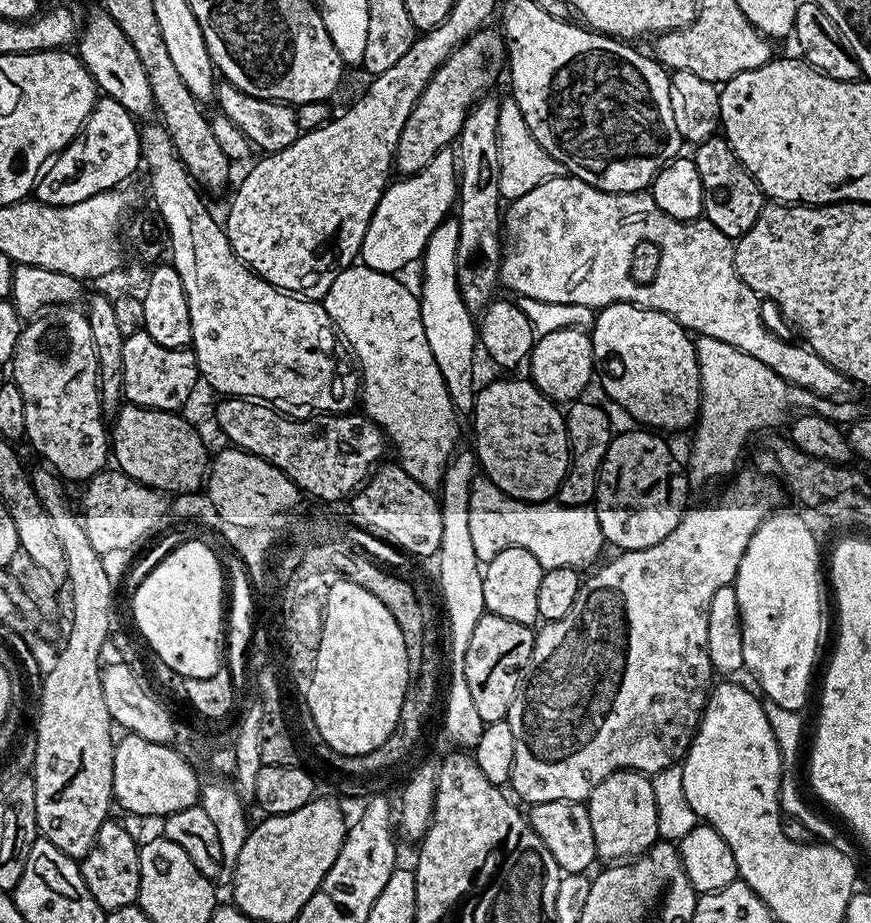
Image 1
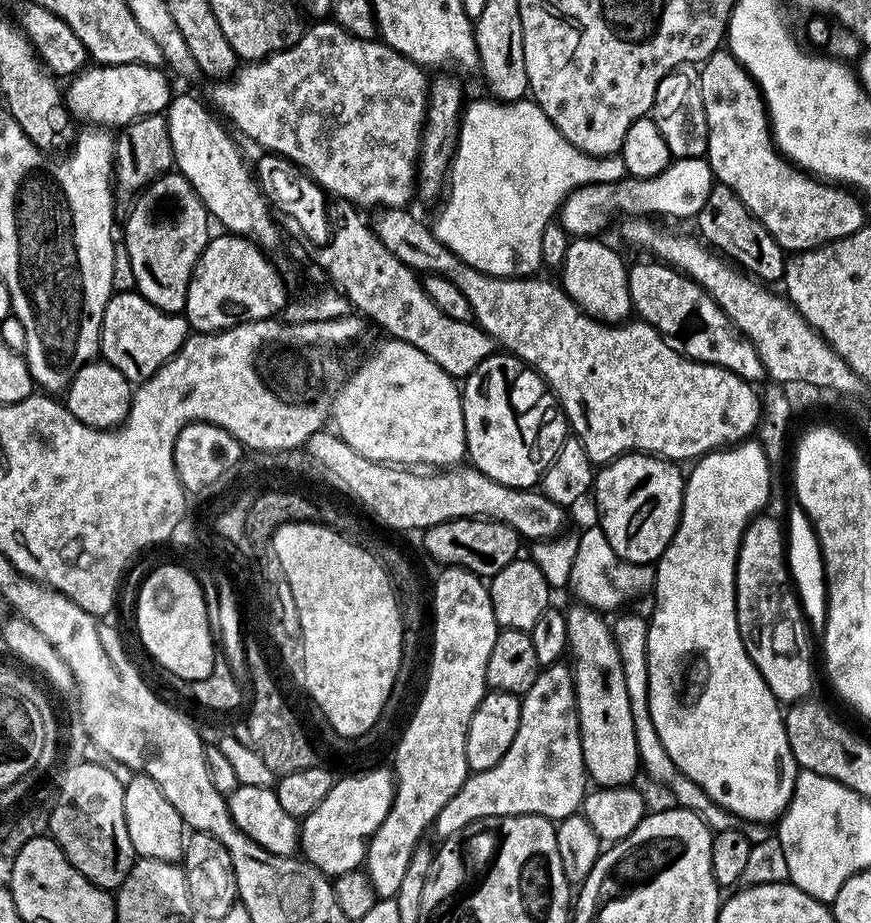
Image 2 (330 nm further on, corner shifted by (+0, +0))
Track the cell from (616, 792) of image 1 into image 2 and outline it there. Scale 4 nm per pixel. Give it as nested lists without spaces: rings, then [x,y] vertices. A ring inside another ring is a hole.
[[[575,607],[567,609],[566,634],[584,770],[593,785],[622,788],[635,781],[632,779],[636,771],[641,771],[642,765],[638,754],[638,738],[634,738],[634,718],[630,714],[630,698],[626,694],[626,674],[622,670],[620,648],[612,636],[609,621],[601,613],[594,608]]]

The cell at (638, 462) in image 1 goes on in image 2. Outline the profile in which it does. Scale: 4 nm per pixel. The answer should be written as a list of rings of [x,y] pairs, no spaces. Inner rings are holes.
[[[627,452],[603,465],[594,476],[594,497],[596,512],[600,515],[598,527],[604,531],[610,546],[622,558],[635,564],[652,564],[672,541],[676,527],[680,525],[680,511],[684,505],[685,477],[675,463],[659,456],[649,456],[647,452]]]

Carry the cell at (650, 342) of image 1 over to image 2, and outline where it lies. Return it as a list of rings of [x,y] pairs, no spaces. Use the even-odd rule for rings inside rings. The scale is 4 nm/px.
[[[600,238],[573,239],[566,250],[566,258],[558,269],[558,275],[561,276],[559,279],[564,293],[593,320],[619,324],[633,315],[626,263],[610,245],[603,244]]]

